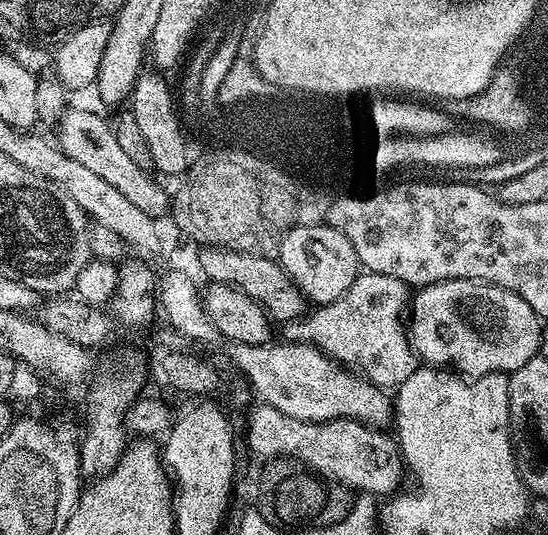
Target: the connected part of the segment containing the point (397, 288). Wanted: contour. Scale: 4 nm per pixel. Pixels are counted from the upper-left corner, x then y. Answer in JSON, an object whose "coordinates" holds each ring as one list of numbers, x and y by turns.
{"coordinates":[[362,271,340,299,327,305,319,305,313,310,315,313,307,312,296,321,285,322,281,326,282,337,287,342,314,345,331,360,341,363,346,369,361,375,371,384,390,391,402,385,404,379,408,379,408,375,412,375,416,368,414,349,410,345,408,325,404,320,411,300,411,286,405,285,400,279,392,279,392,275]]}

